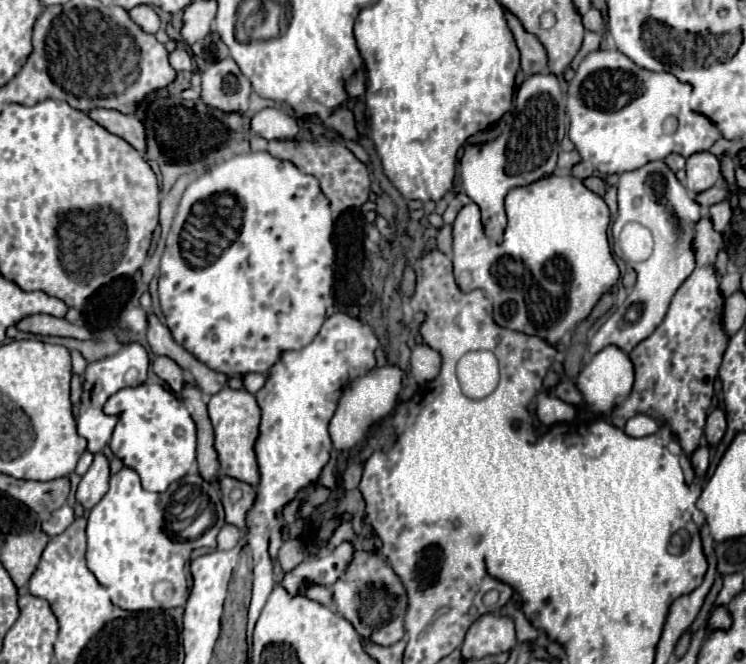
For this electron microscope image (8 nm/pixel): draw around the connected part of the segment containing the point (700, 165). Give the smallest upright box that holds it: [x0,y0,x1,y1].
[685,151,721,195]

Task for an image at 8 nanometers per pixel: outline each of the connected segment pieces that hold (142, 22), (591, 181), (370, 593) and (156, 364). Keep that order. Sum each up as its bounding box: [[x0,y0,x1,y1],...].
[[129,5,161,33],[583,175,605,195],[333,547,407,645],[151,357,187,395]]

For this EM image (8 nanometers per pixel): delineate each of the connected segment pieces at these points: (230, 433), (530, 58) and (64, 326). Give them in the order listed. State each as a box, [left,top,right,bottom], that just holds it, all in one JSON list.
[[207,387,261,485],[505,9,547,75],[17,315,87,339]]

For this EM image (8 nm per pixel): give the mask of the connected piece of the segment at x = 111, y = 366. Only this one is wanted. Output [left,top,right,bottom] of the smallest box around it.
[77,343,149,453]

